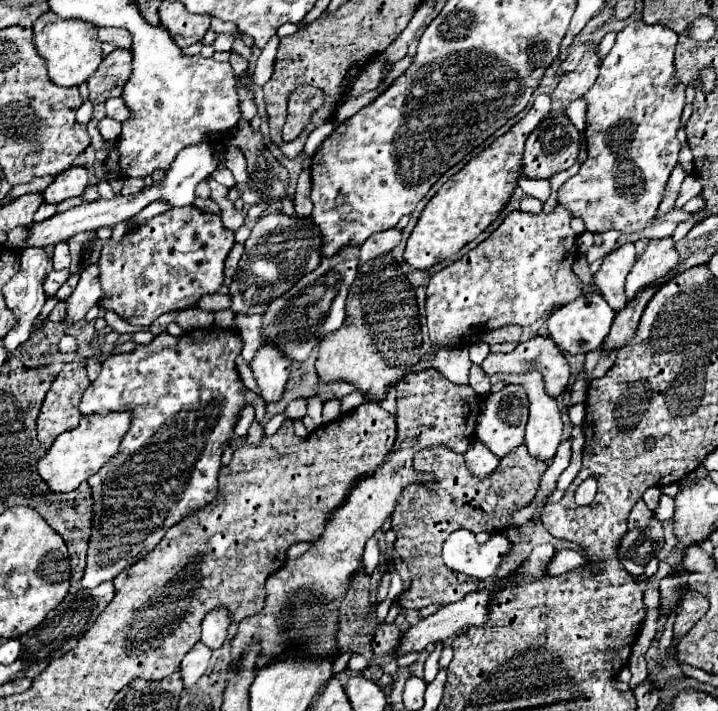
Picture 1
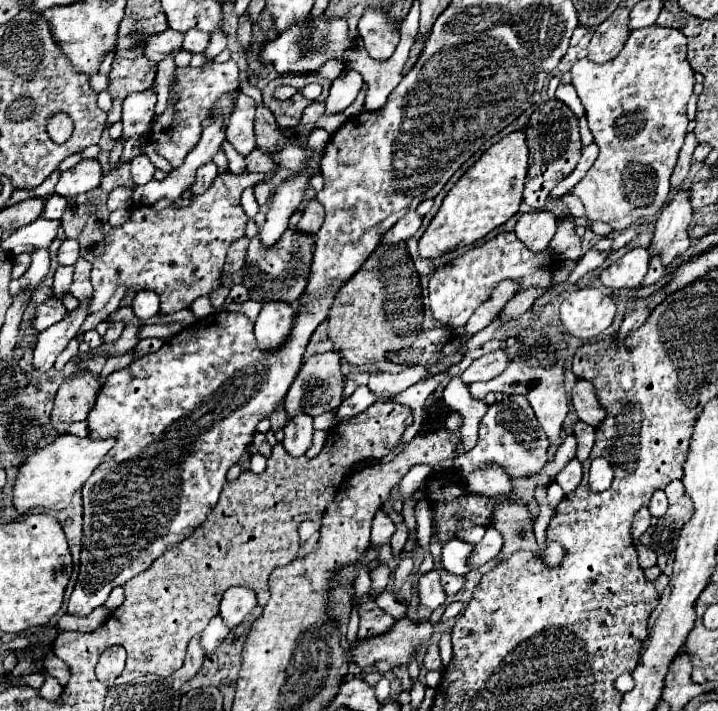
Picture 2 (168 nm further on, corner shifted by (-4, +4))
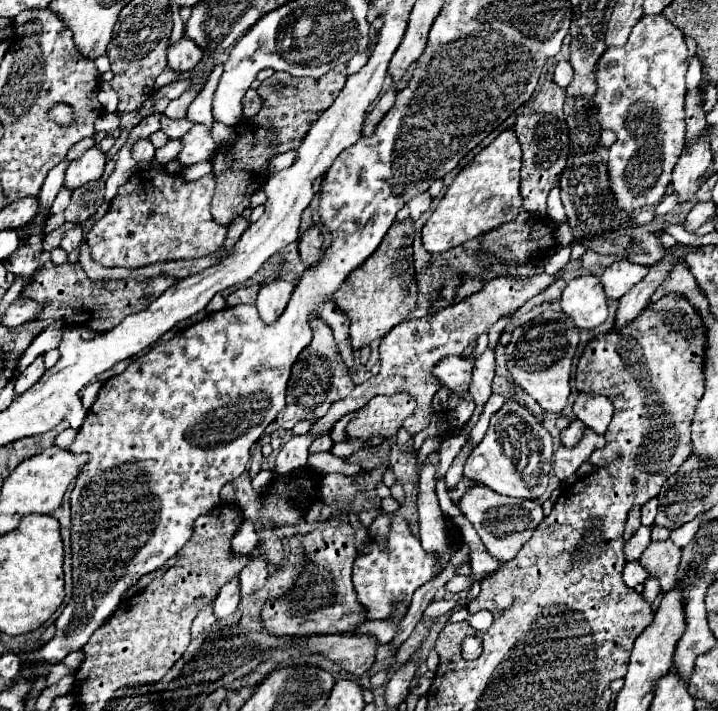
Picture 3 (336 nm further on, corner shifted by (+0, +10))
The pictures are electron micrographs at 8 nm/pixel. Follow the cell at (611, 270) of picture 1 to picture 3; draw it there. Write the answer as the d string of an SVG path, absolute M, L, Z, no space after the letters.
M613 262L605 274L601 276L601 282L605 286L605 294L609 300L621 300L623 294L627 294L627 290L631 290L631 286L635 286L637 282L643 280L643 276L647 276L647 266L639 266L633 262Z

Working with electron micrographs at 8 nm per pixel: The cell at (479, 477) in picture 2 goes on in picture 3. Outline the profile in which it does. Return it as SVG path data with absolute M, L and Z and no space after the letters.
M475 484L473 488L469 488L467 494L461 498L459 508L479 532L489 554L505 562L515 558L519 548L523 548L523 544L533 536L533 512L543 512L541 506L533 500L501 496L497 492L491 492L491 488L483 484Z

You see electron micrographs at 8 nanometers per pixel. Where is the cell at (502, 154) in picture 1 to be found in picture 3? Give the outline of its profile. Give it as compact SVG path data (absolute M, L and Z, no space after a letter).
M503 130L487 148L483 148L453 180L423 226L423 246L431 254L451 250L479 234L485 234L501 224L511 222L521 210L519 194L521 146L513 130Z

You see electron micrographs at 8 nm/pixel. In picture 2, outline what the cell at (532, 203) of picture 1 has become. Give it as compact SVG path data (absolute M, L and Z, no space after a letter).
M539 210L539 212L529 212L519 216L517 226L515 226L515 234L519 240L523 240L523 244L527 244L533 252L541 252L543 248L547 248L549 240L555 234L555 224L557 216L549 210Z

